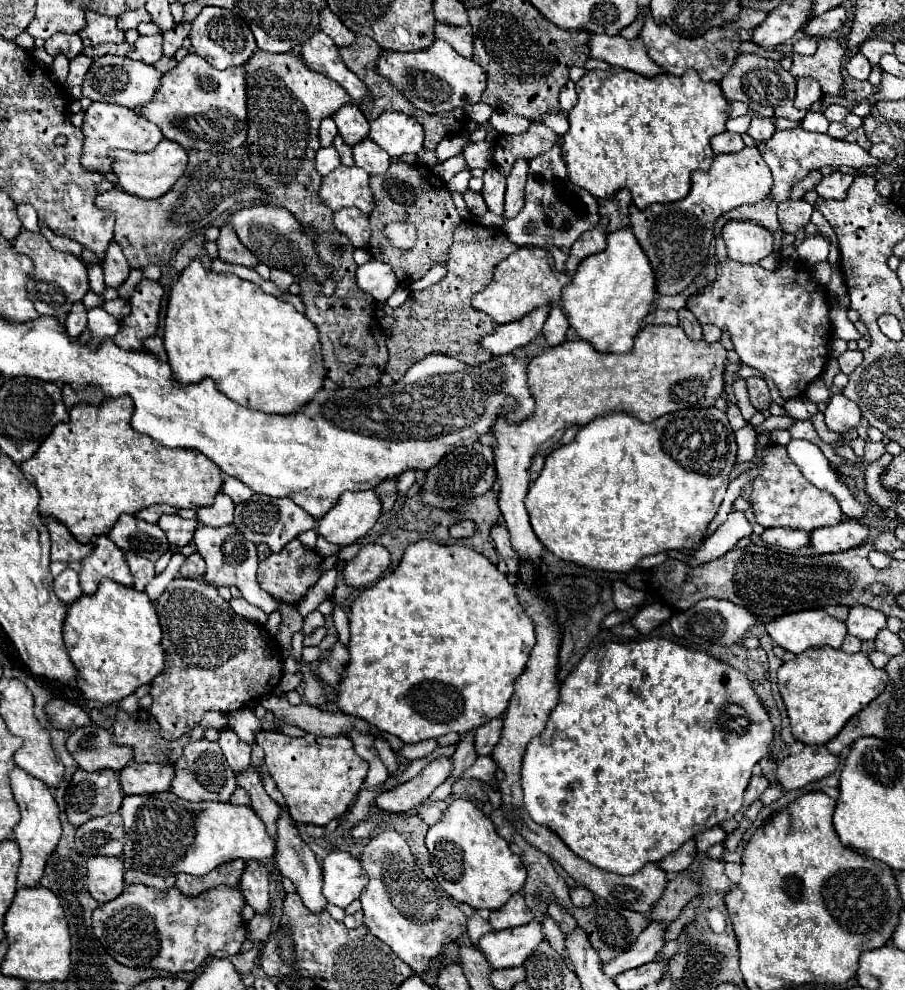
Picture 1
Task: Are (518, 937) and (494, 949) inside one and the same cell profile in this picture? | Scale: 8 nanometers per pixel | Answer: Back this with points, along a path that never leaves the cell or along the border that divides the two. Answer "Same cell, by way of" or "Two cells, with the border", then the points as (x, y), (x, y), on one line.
Same cell, by way of (506, 941)

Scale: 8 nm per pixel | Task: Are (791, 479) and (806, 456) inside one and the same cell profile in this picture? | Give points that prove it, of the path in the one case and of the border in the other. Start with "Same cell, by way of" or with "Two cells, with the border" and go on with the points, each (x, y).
Two cells, with the border (785, 447), (788, 457), (795, 463), (800, 473), (813, 486), (825, 490), (839, 503), (843, 518)

